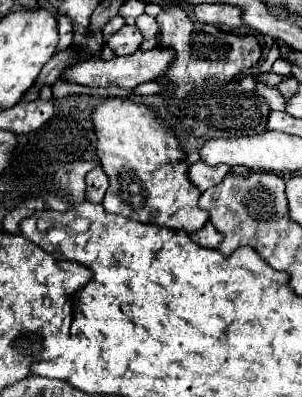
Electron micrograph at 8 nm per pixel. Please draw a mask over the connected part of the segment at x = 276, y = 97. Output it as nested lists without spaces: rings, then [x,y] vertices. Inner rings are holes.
[[[256,83],[256,91],[262,99],[266,99],[266,103],[270,105],[270,109],[276,109],[276,111],[282,111],[284,105],[286,105],[286,99],[282,97],[282,93],[278,91],[278,87],[274,85],[268,85],[268,83]]]

